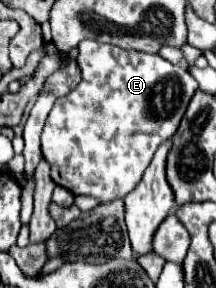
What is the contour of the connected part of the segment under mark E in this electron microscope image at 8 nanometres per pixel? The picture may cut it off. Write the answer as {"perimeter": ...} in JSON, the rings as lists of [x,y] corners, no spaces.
{"perimeter":[[[93,39],[81,41],[78,45],[78,50],[79,54],[77,55],[76,61],[79,63],[79,67],[81,67],[83,79],[81,79],[81,83],[79,83],[71,93],[67,93],[65,97],[59,97],[59,99],[57,99],[53,111],[51,111],[49,117],[47,117],[47,123],[45,123],[45,127],[43,127],[43,133],[41,133],[41,151],[43,151],[43,157],[45,157],[45,159],[49,161],[49,165],[51,165],[51,179],[53,179],[57,185],[69,189],[73,195],[91,195],[91,197],[101,199],[103,203],[109,203],[109,201],[115,201],[115,199],[123,199],[129,191],[135,189],[135,185],[139,183],[143,171],[145,171],[147,165],[151,163],[151,159],[153,159],[157,147],[159,147],[161,143],[165,143],[167,139],[171,139],[173,133],[177,131],[179,121],[181,121],[181,117],[183,117],[183,113],[185,113],[185,109],[187,109],[187,105],[189,105],[193,93],[199,89],[199,85],[197,85],[197,81],[191,77],[189,71],[185,71],[185,69],[181,69],[181,67],[177,67],[177,65],[165,61],[161,55],[151,55],[151,53],[133,51],[133,49],[121,49],[121,47],[101,43]]]}

